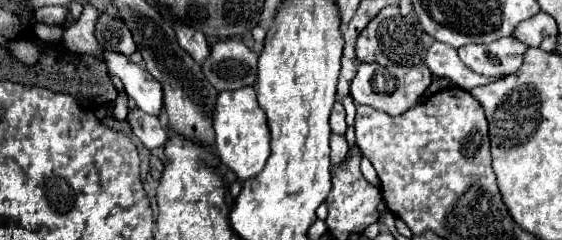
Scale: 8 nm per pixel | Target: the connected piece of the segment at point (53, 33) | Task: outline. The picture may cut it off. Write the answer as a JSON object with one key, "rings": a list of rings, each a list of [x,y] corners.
{"rings":[[[39,22],[35,26],[35,34],[43,42],[61,42],[63,32],[65,32],[63,26],[49,26],[49,24],[43,24],[43,22]]]}

